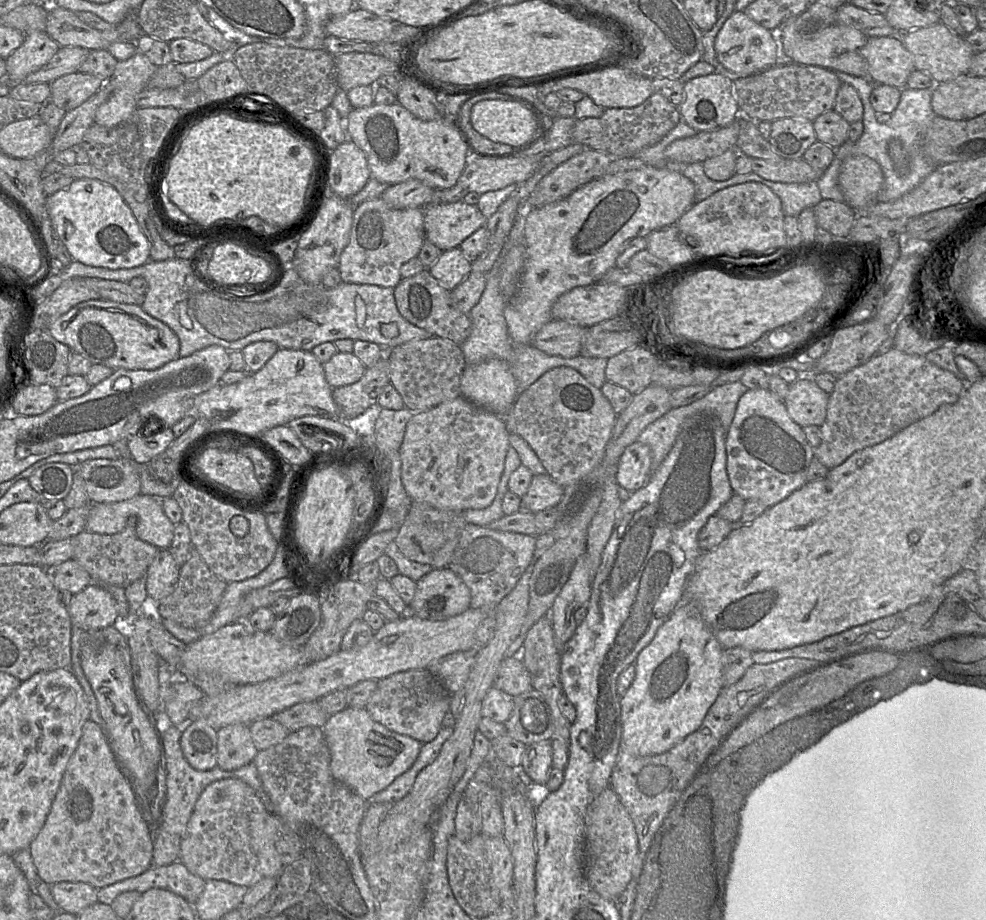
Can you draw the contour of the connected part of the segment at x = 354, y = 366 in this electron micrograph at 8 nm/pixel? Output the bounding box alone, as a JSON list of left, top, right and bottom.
[323,352,366,389]

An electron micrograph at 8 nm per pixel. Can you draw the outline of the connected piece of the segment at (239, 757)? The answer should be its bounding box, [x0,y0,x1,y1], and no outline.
[217,724,258,771]

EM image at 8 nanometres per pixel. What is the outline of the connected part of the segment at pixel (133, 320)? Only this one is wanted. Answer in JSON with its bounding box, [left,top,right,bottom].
[48,299,179,370]

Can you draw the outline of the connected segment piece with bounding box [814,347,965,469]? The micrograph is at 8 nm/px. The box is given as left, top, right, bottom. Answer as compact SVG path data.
M894 347L882 355L874 355L866 363L838 376L829 395L826 419L820 426L822 440L814 449L814 458L828 469L833 469L856 451L885 441L912 423L931 415L944 404L955 403L964 388L964 381L931 363L925 356L907 354Z

